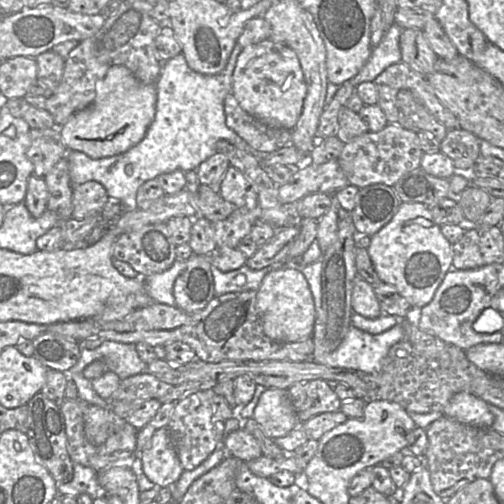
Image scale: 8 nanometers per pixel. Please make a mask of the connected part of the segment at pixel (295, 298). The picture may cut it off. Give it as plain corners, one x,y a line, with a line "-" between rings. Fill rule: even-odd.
282,267
269,272
256,295
256,309
264,333
279,342
298,342
312,336
316,309
309,284
302,271

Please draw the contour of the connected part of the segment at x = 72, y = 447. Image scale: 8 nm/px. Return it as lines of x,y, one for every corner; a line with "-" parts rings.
64,399
60,408
66,425
67,449
73,463
91,467
100,471
106,467
128,464
135,455
138,431
134,426
118,417
111,409
106,411
91,408
87,411
88,403
80,399

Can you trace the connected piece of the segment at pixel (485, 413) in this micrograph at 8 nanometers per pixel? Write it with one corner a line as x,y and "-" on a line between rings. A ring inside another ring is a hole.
469,392
455,394
444,407
442,414
463,424
479,428
490,428
494,422
489,404

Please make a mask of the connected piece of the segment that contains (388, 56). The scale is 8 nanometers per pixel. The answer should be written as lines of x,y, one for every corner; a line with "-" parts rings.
393,22
393,25
384,32
378,46
372,49
370,57
361,70
349,80
352,85
357,87
364,81
373,82
387,67
402,61
399,45
402,30

